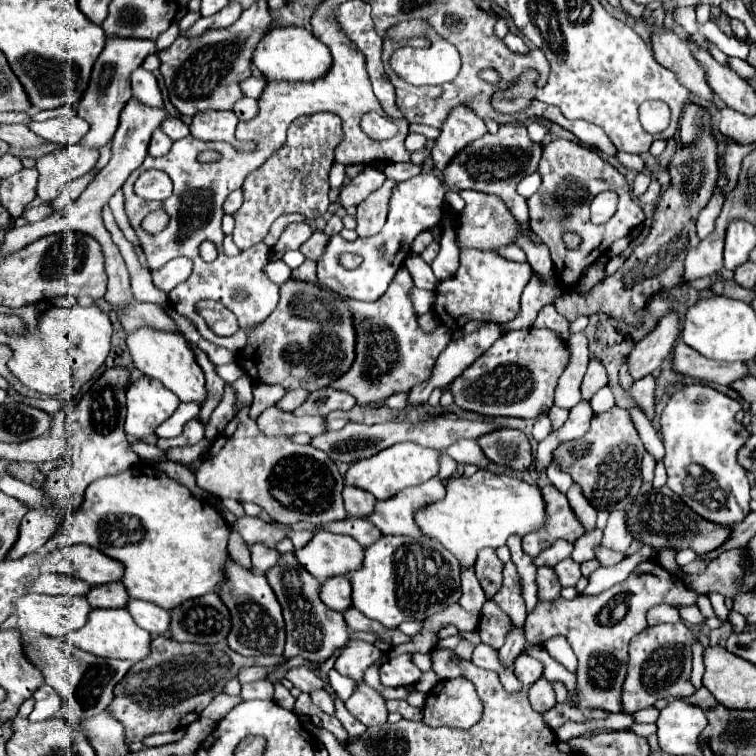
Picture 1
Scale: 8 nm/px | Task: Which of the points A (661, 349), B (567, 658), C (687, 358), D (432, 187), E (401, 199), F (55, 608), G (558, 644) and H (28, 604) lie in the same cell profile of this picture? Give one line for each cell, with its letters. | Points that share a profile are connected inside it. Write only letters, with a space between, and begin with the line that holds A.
A
B G
C
D E
F H

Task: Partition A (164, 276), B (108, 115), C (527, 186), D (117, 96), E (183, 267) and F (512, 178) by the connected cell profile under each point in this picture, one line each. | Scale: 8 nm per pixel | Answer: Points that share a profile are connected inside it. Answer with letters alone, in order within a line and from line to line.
A E
B D
C
F

